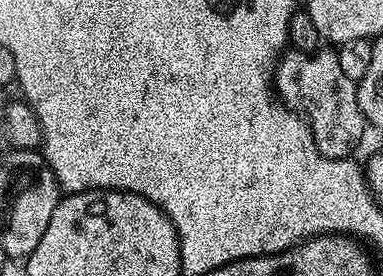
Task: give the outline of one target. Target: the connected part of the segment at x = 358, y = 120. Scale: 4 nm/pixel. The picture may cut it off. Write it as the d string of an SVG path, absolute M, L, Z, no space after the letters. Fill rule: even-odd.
M321 47L311 53L286 52L277 62L271 81L275 86L276 96L290 109L300 113L309 124L309 130L313 132L315 139L315 147L319 147L319 151L331 159L340 159L352 154L352 149L360 143L361 136L364 135L365 129L367 130L367 122L357 102L357 81L349 78L349 73L341 66L340 59L325 48L329 47Z

